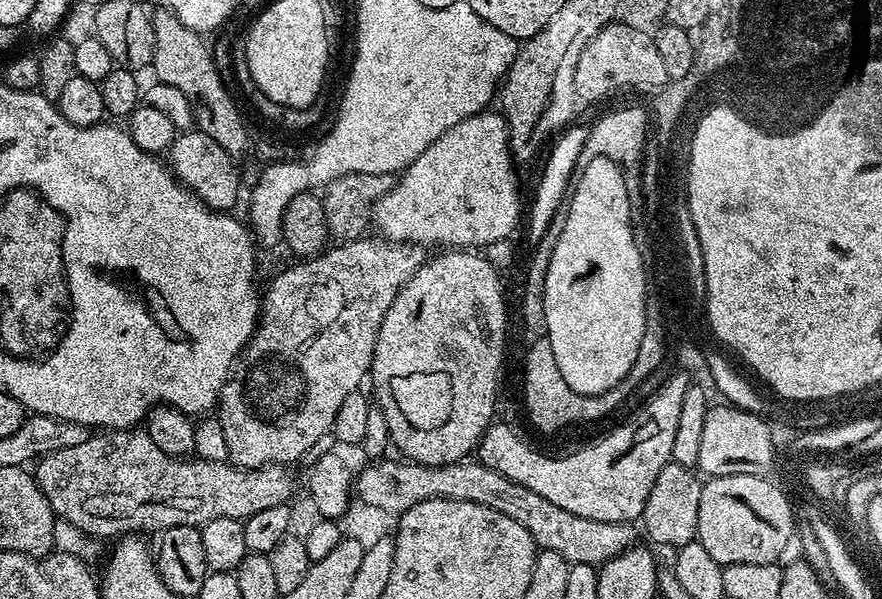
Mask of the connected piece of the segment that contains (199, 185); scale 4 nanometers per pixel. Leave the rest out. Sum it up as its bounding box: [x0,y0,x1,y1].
[170,130,240,213]

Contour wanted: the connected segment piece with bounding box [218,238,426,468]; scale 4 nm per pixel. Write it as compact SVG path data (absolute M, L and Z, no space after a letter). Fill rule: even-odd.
M361 238L348 243L337 243L329 247L318 256L301 259L290 268L284 268L280 276L272 280L272 285L262 296L260 306L260 318L256 322L256 330L248 340L248 344L240 351L240 357L232 365L232 373L228 375L228 380L222 386L218 401L218 421L221 424L222 432L225 434L226 446L228 447L228 460L238 468L264 468L268 464L282 464L292 466L295 460L304 460L308 455L310 446L322 438L322 434L333 431L336 423L336 415L346 402L346 394L357 391L361 387L360 383L365 383L369 375L372 362L378 352L377 338L378 330L382 326L382 318L386 318L386 310L394 302L394 298L400 293L400 288L406 286L406 282L412 277L426 259L425 249L418 244L395 244L392 240L375 238L368 240Z

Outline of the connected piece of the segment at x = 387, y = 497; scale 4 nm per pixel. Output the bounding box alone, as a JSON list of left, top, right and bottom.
[354,459,637,566]

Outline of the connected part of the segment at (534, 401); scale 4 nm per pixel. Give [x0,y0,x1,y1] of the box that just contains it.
[524,336,637,432]

